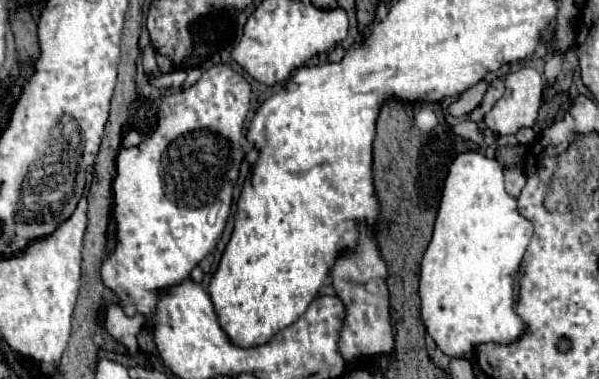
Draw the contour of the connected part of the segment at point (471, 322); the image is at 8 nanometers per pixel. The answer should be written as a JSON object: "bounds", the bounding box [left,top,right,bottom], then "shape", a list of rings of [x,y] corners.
{"bounds":[420,151,532,359],"shape":[[[476,151],[458,153],[448,167],[442,199],[434,223],[432,241],[420,265],[420,301],[422,321],[428,335],[450,357],[474,359],[472,351],[480,343],[508,343],[526,331],[524,321],[514,313],[514,279],[520,269],[522,255],[532,237],[532,223],[516,209],[516,199],[504,189],[502,165]]]}

